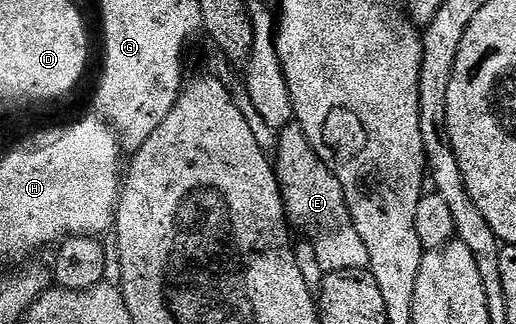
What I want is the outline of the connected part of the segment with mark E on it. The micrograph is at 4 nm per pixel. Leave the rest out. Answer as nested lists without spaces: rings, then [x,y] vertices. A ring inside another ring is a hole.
[[[295,123],[279,130],[276,141],[274,168],[276,180],[280,183],[280,196],[284,198],[284,211],[291,224],[301,229],[303,236],[311,241],[314,255],[325,273],[350,271],[351,269],[368,269],[368,252],[366,243],[352,226],[352,216],[348,214],[348,204],[344,198],[344,188],[338,179],[318,159],[312,150],[312,144]]]

